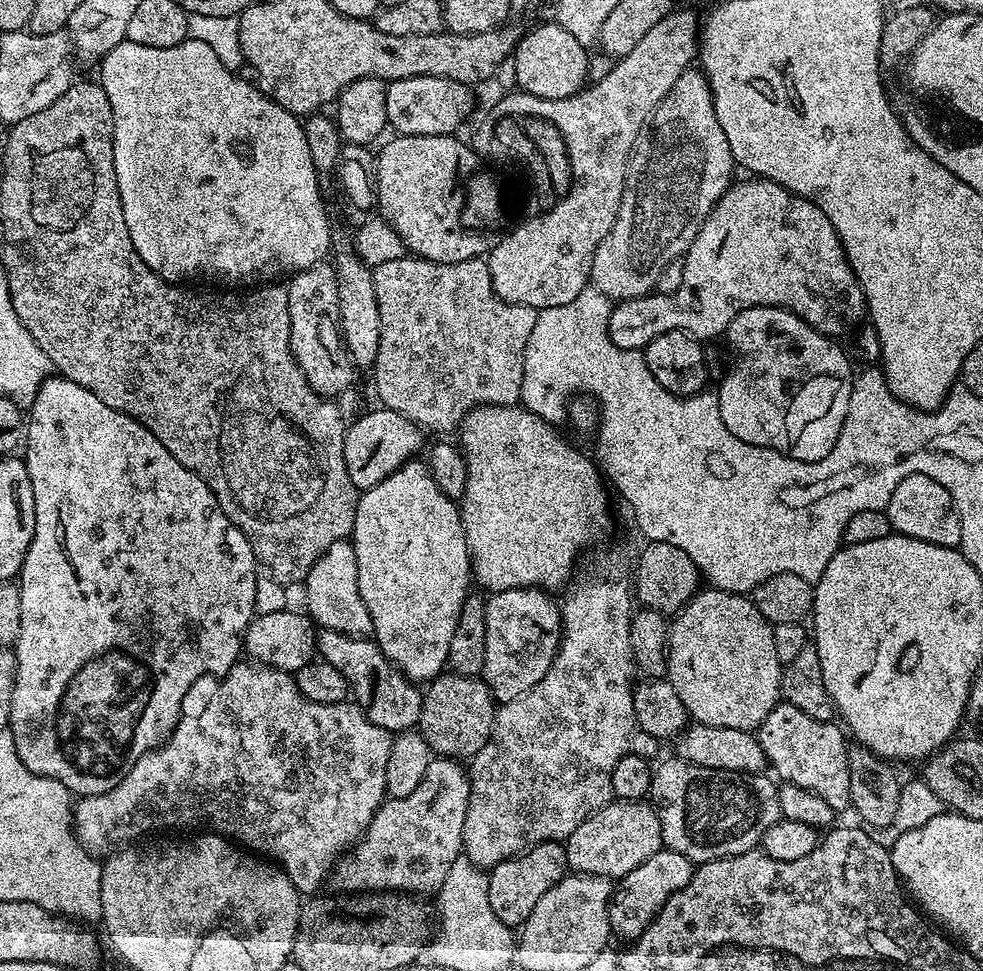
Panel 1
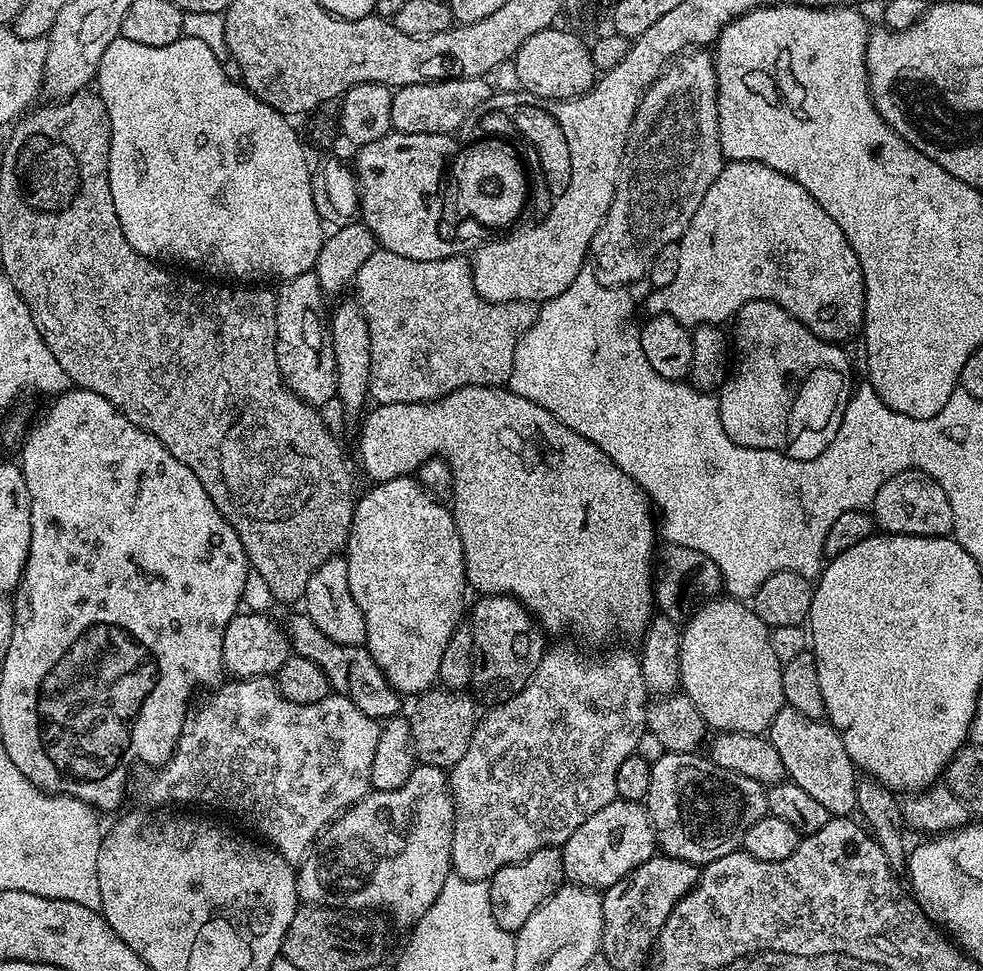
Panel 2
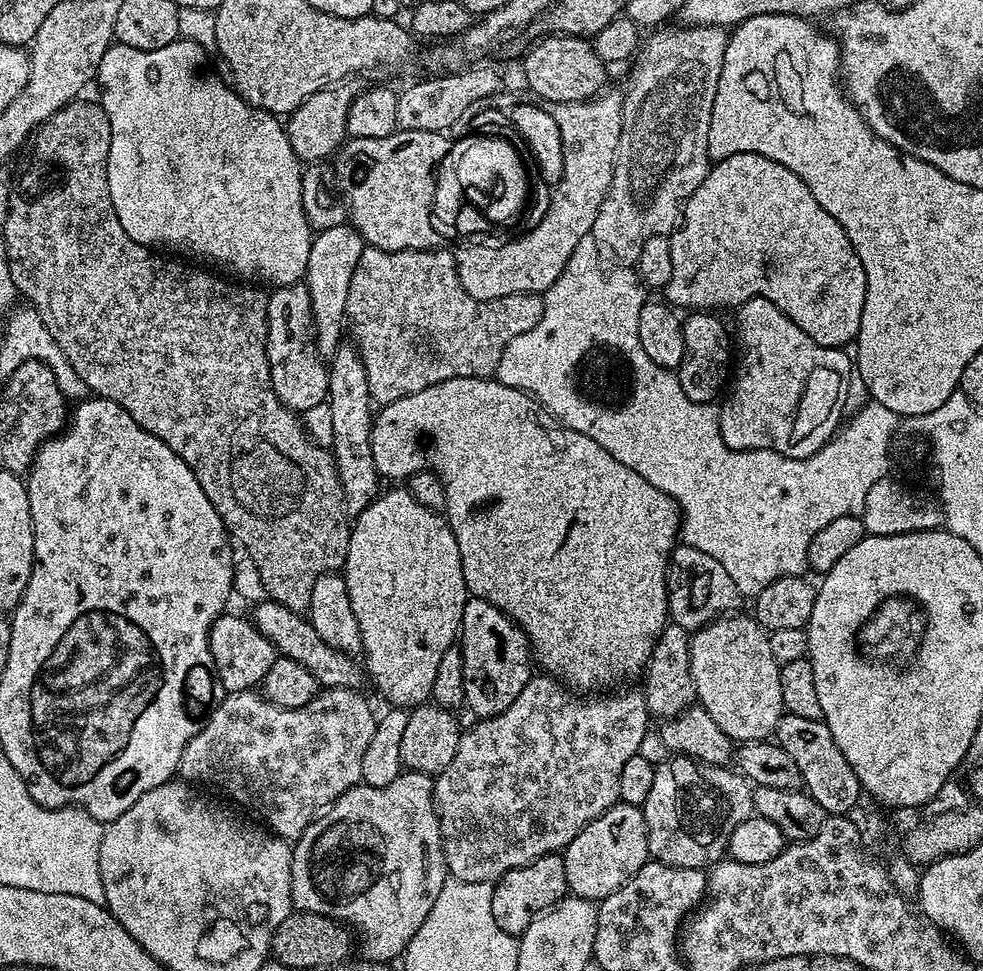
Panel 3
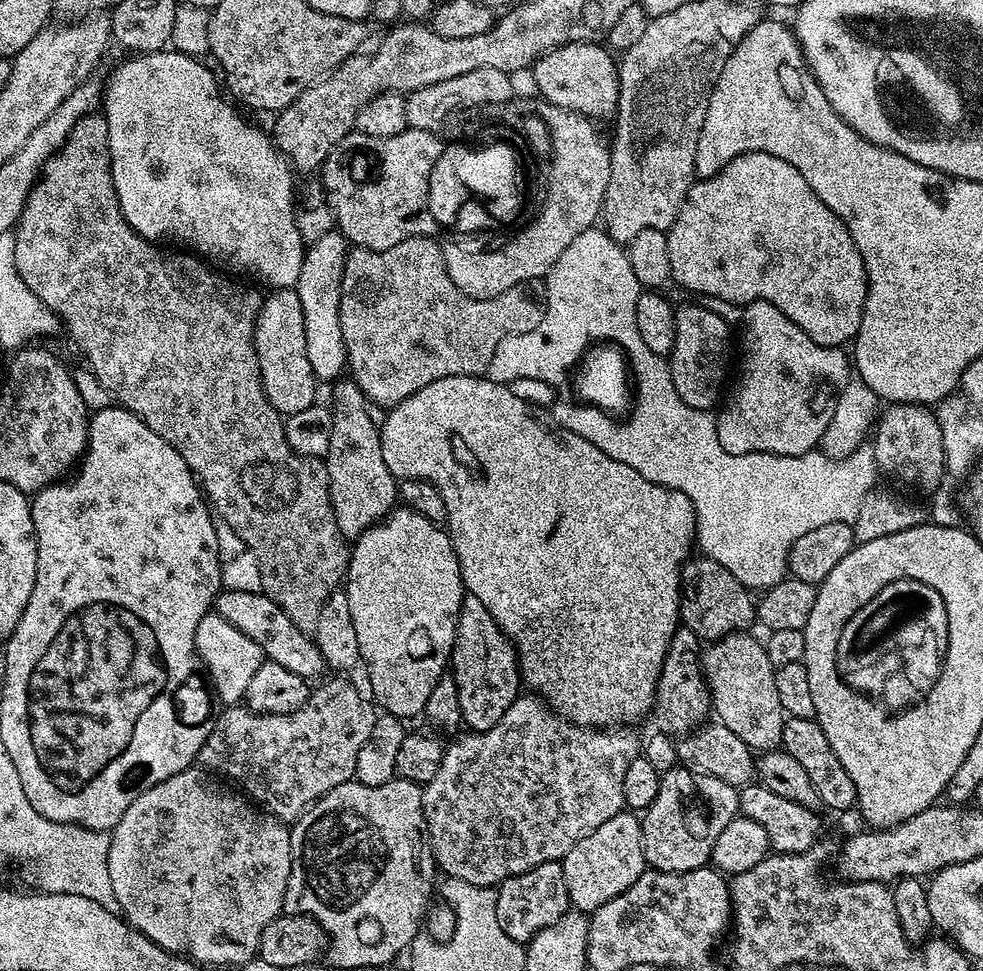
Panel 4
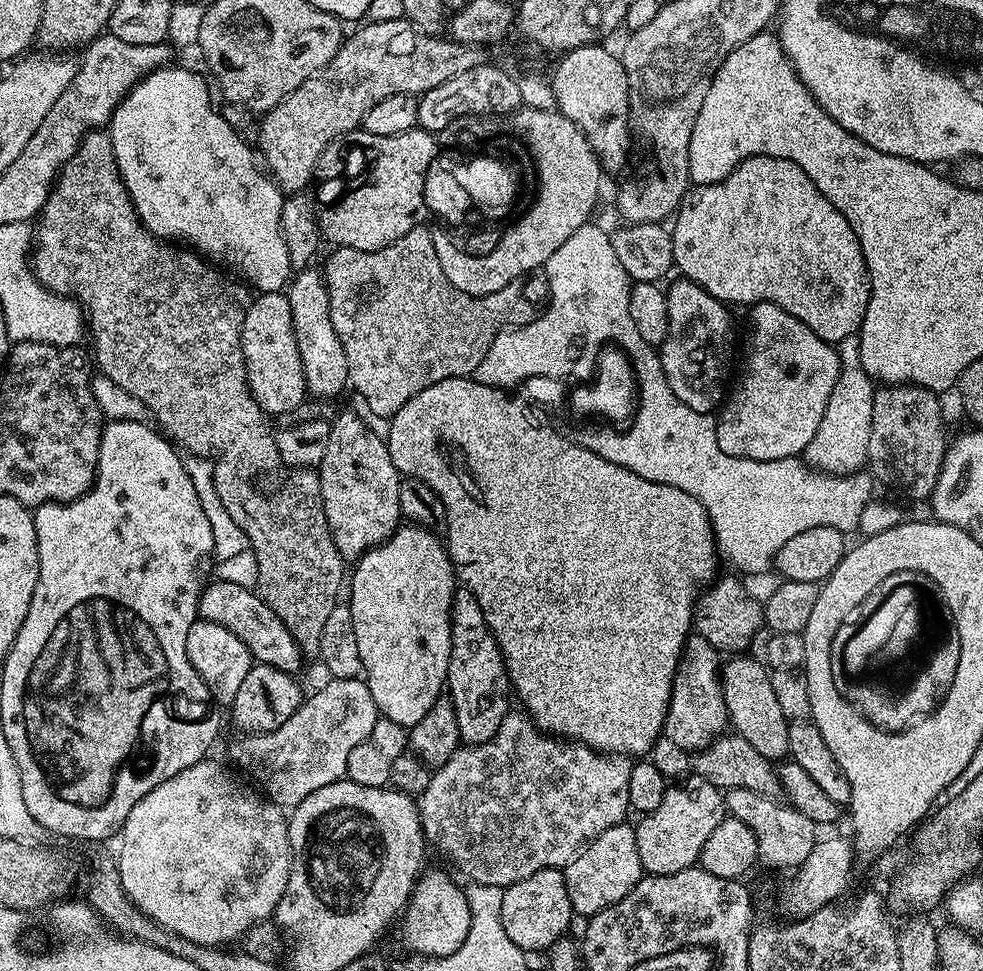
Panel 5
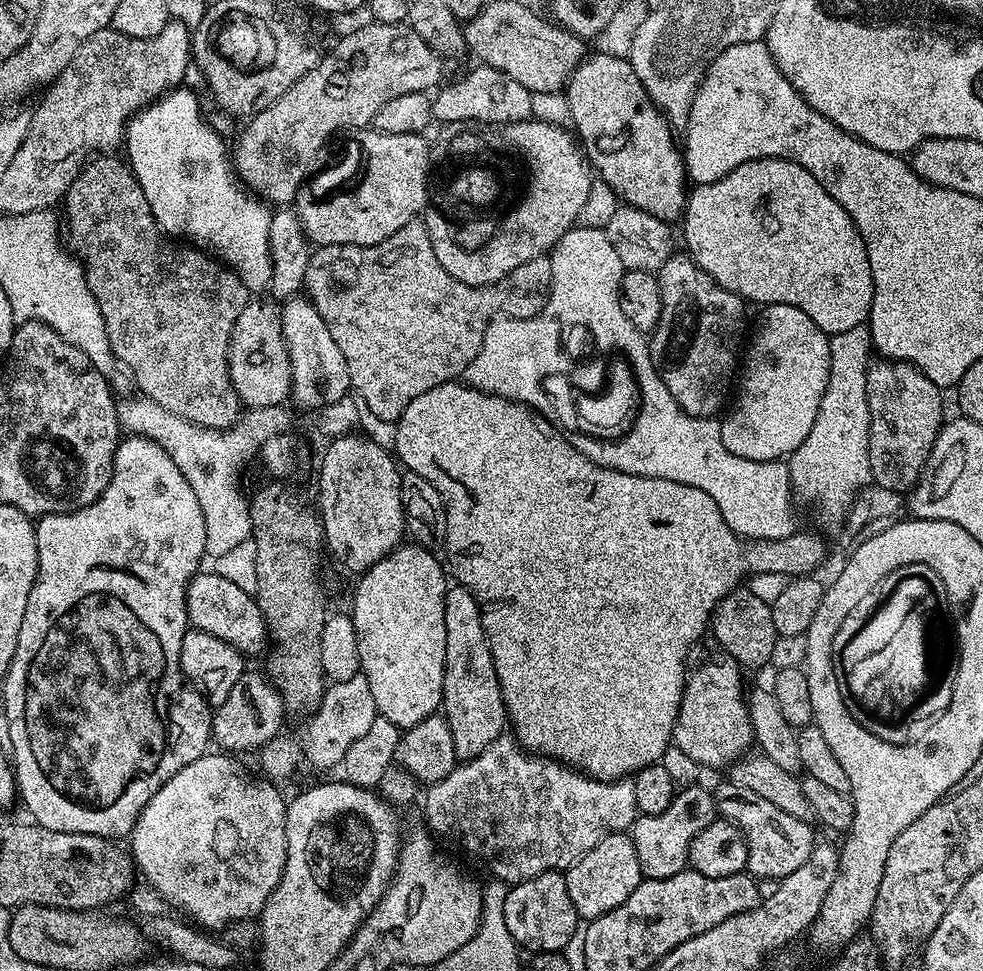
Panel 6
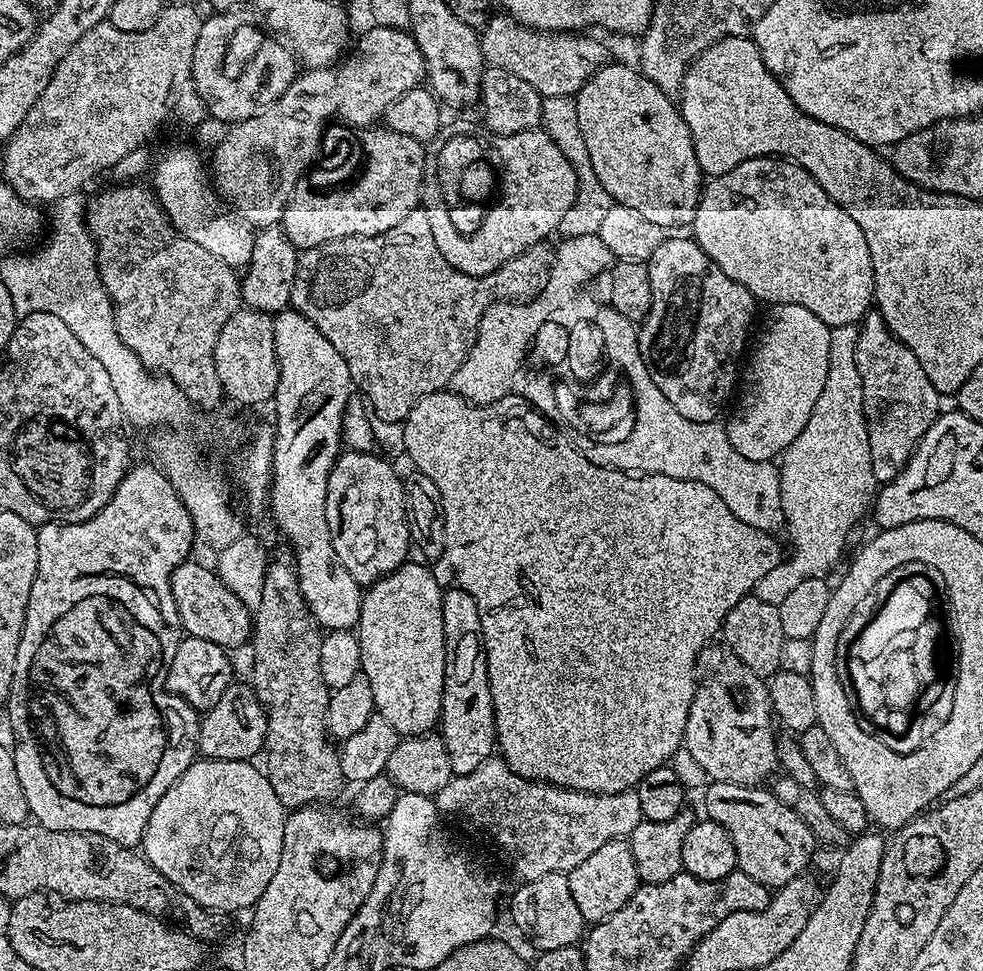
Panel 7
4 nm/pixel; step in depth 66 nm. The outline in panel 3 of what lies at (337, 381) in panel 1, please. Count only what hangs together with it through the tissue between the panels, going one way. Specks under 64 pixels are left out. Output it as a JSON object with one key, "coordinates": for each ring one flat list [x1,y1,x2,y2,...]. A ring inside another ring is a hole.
{"coordinates":[[286,284,268,292,266,354,274,394,291,412,305,414,327,401,329,365,316,351,316,327,307,284]]}

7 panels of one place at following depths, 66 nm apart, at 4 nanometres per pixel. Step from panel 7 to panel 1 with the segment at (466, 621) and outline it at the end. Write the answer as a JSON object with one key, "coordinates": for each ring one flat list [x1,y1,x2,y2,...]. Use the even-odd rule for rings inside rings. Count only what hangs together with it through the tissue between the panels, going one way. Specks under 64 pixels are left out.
{"coordinates":[[511,588,493,592,484,601,486,610,486,658,482,679,497,702,513,700,530,690,550,670,560,648,560,604,538,588]]}

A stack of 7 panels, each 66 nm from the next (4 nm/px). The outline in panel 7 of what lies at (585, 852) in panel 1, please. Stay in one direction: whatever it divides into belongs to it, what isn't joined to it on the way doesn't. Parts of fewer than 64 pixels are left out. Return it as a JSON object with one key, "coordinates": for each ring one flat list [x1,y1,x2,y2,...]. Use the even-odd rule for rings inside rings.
{"coordinates":[[627,839,606,842,606,846,594,850,590,858,578,862,578,866,574,866,574,870,566,875,570,882,570,894,574,897,582,918,589,925,600,924,606,918,618,914,618,910,630,902,642,883,638,866,634,866,632,845]]}

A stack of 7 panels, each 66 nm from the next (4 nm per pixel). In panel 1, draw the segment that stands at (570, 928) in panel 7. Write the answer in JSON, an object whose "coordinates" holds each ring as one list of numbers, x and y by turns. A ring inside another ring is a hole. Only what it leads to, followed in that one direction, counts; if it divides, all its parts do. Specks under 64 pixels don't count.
{"coordinates":[[554,840,542,842,518,856,511,856,488,872,490,910,498,914,503,924,523,926,526,918,530,918,530,914,534,911,534,906,538,906,542,894,546,894,546,890,550,890,550,886,557,884,568,871,564,844]]}

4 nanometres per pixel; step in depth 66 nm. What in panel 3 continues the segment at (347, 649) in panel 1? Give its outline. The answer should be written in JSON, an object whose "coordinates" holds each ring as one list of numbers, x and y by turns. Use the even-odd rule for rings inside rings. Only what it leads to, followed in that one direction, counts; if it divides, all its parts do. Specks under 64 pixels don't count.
{"coordinates":[[266,599,261,604,255,605,251,609,250,619,255,624,257,630,264,635,274,645,279,655,286,658,294,658,294,662,302,662,302,666,306,666,306,670,310,670,310,674,314,674,314,678,320,684,321,689,325,688,350,688,359,689,360,672,362,676,362,668,359,663,356,664,351,655,347,652,335,652,330,646,326,646,326,642,322,642,322,637,318,634,318,630,314,630,312,621,305,618,301,613,290,610,286,606,282,606,276,600]]}

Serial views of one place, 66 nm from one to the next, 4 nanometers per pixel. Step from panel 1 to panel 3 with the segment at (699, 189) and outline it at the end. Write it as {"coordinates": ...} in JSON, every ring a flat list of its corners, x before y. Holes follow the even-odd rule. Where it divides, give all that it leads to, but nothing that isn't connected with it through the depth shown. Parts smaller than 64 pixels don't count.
{"coordinates":[[698,24,695,26,679,26,672,28,669,32,665,30,656,30,651,33,652,36,643,41,642,47,631,65,632,77,628,80,628,92,623,93,624,97,624,129,620,135,620,149,616,155,616,169,610,182,610,190,600,207,598,218,594,222,591,235,595,236,596,243,603,246,609,253,613,252,620,262,635,262,642,254,642,248,645,242,655,236,668,236,680,227,680,221,684,218,684,204,702,186,710,167,708,159,708,139,710,138,710,118,714,114,714,98,718,90,718,82,722,74,722,62,726,54,729,33,723,27,714,24]]}

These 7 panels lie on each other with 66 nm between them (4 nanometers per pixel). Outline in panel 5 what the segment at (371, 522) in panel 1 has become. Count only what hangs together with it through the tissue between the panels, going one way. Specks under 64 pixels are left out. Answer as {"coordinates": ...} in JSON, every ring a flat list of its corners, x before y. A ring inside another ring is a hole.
{"coordinates":[[415,526,397,528,389,540,355,561,353,568,356,569,350,572,352,593,346,596,346,603,354,622,368,689,383,719,398,722,404,729,411,730,426,718,430,706,434,706,446,688,452,645,452,595,458,587,456,570,445,541,437,533]]}

